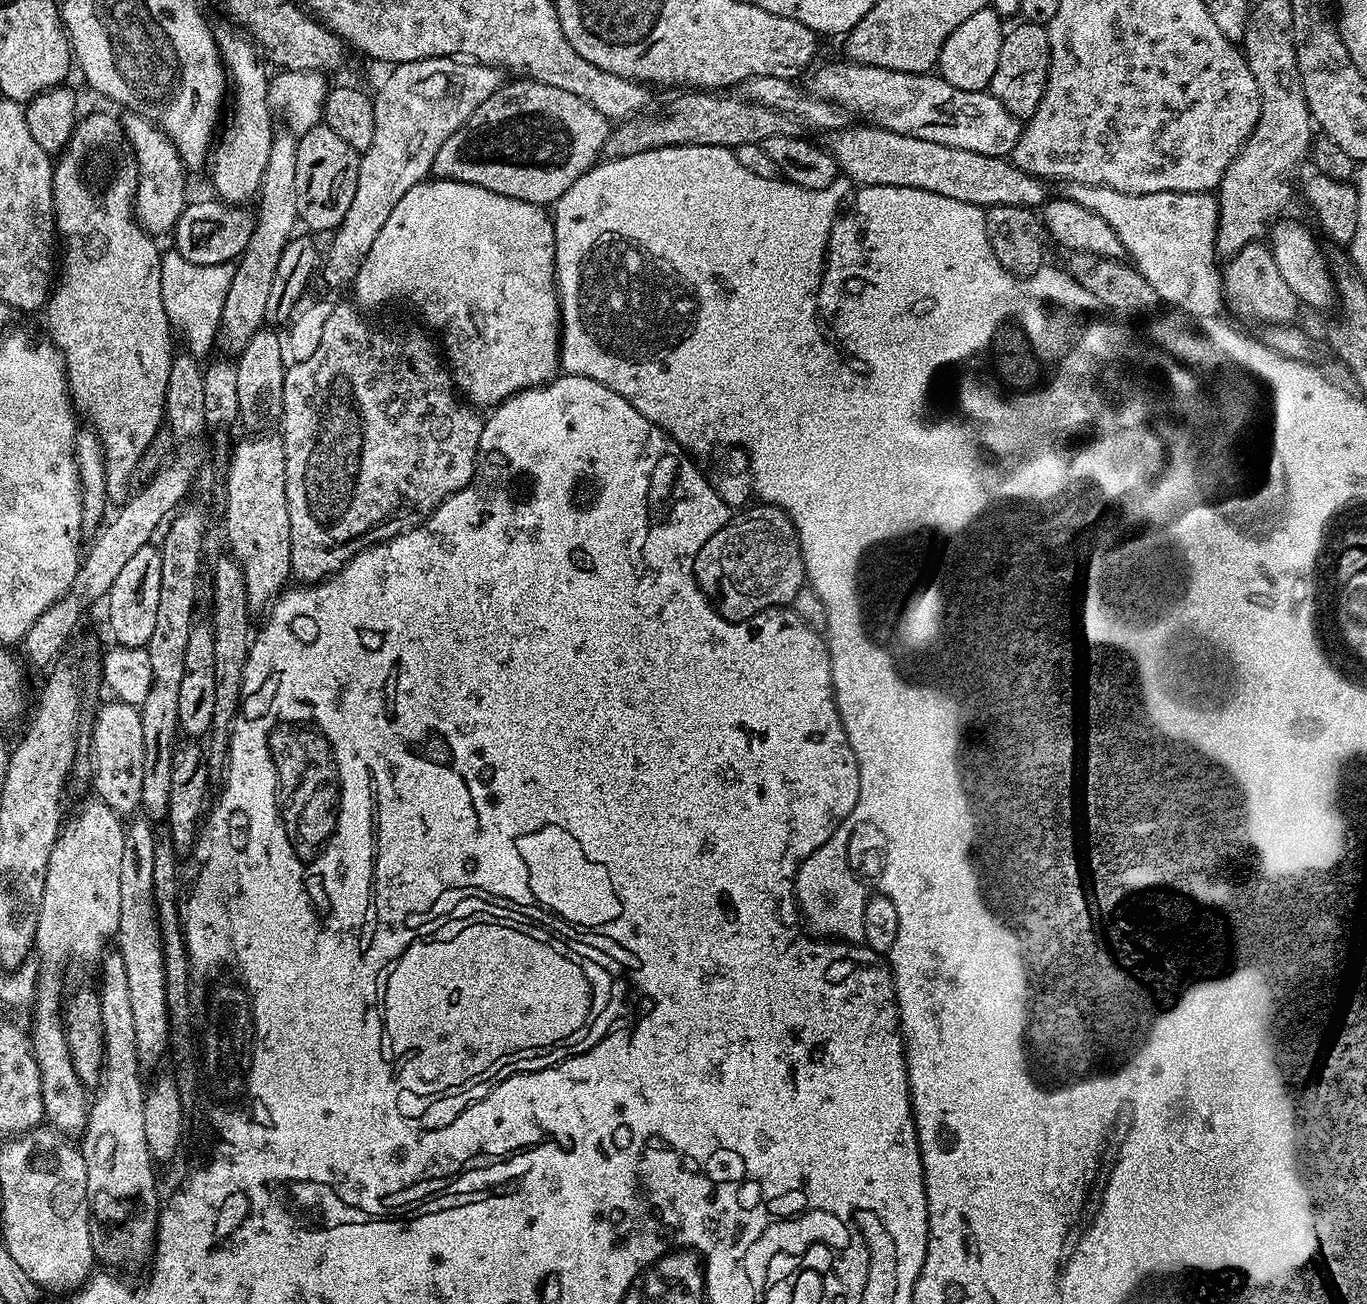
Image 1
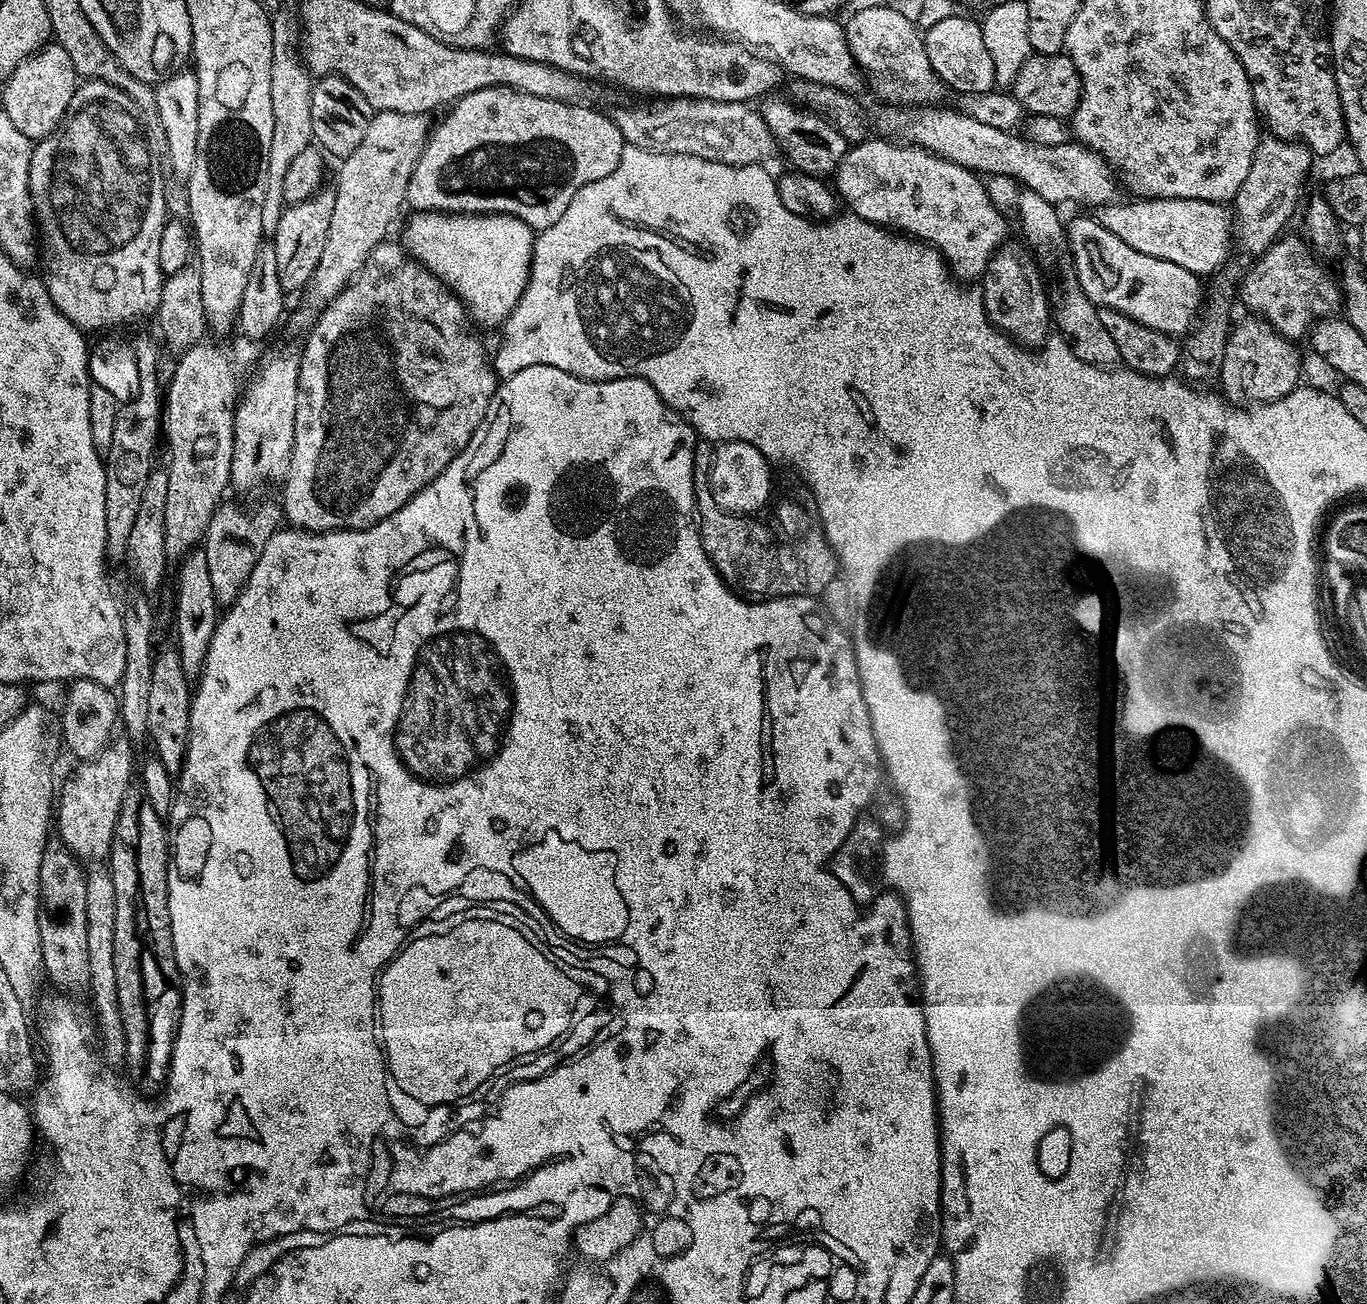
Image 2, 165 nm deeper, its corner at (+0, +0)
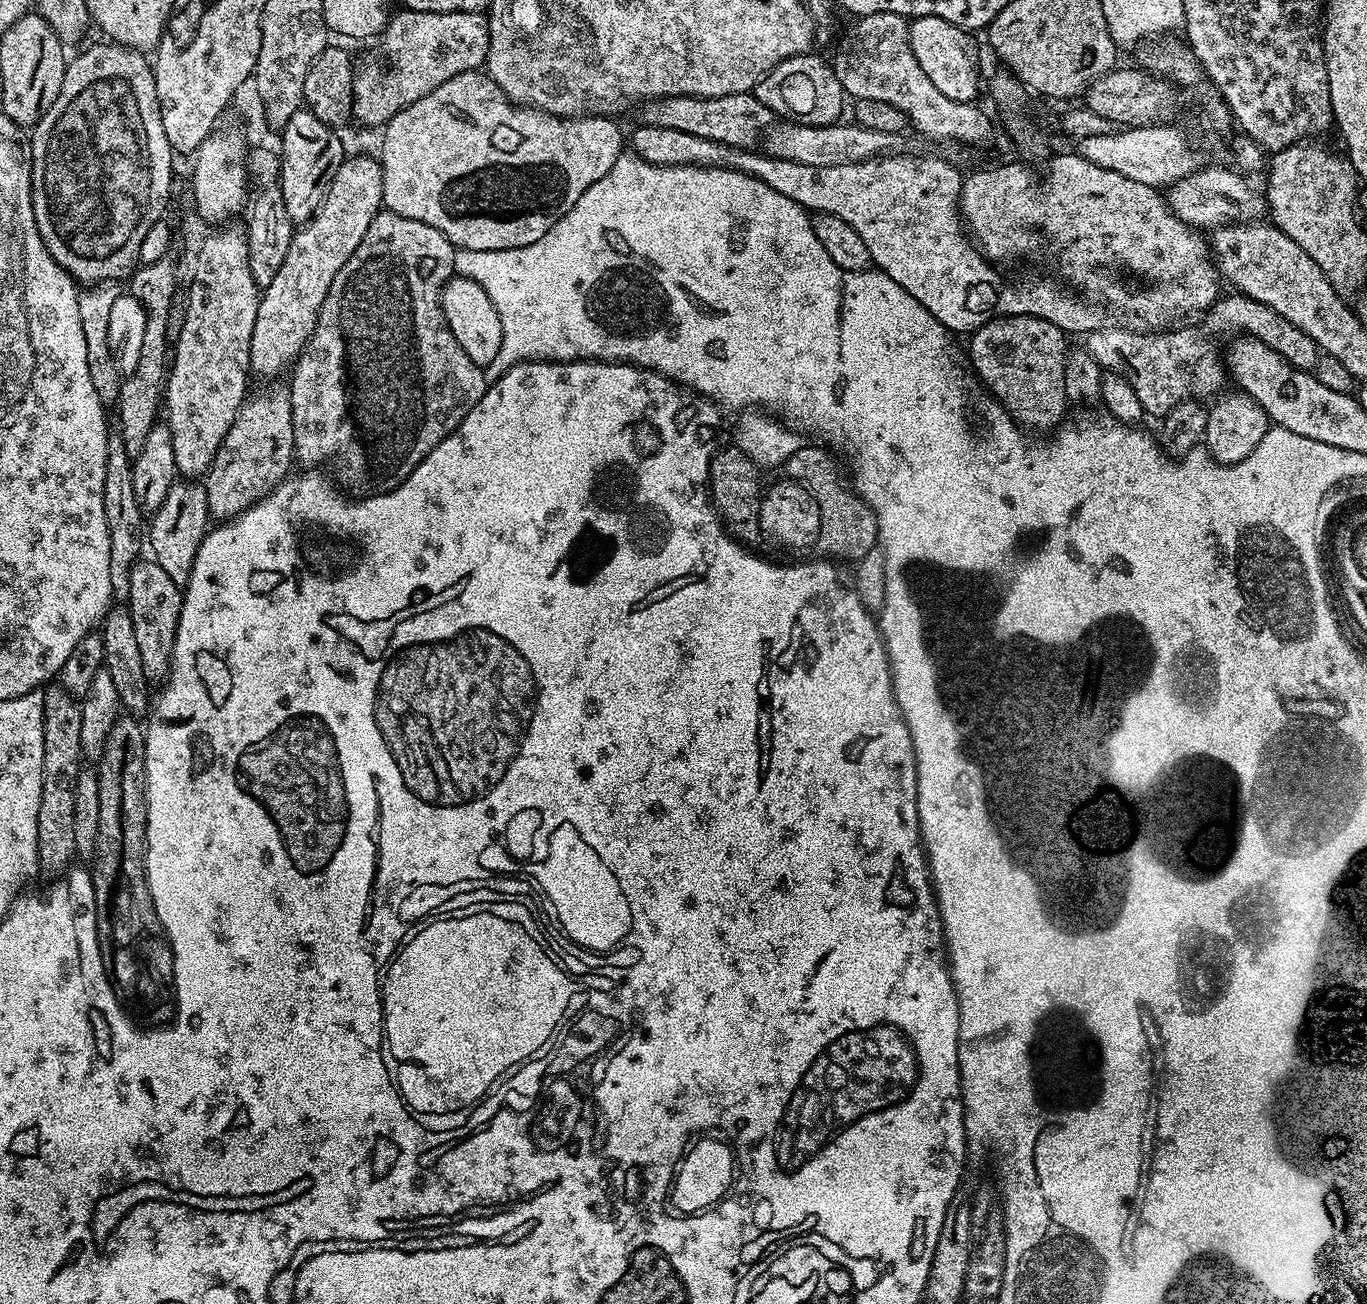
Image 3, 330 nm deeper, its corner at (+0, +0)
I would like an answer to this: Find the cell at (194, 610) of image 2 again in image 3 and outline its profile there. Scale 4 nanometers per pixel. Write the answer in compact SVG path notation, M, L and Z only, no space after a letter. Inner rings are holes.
M188 478L181 479L170 486L170 492L166 494L162 506L158 506L158 510L151 513L147 521L146 544L150 549L151 559L156 560L158 566L162 566L162 570L166 570L166 574L170 574L176 584L183 586L190 578L198 546L209 531L208 499L203 483L193 482Z

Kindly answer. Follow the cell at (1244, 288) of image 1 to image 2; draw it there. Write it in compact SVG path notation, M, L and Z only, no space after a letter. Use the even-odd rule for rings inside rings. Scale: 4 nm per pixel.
M1248 318L1228 333L1218 381L1223 395L1237 406L1269 404L1286 398L1301 383L1297 345L1263 318Z

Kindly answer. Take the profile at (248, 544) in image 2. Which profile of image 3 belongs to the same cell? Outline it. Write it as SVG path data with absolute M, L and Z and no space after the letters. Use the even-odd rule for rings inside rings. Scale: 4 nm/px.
M284 382L269 383L272 384L269 388L264 388L261 392L253 391L245 399L244 405L236 411L230 430L226 430L226 438L222 438L222 446L218 446L218 454L214 454L214 462L208 467L202 480L208 499L208 515L213 521L231 522L235 516L271 494L293 471L296 447L292 421L292 390L287 383L280 383Z

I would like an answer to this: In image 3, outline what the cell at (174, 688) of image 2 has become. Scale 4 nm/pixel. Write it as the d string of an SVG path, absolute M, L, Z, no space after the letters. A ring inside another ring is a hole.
M151 558L137 560L135 566L130 570L130 590L128 591L126 607L134 622L134 638L138 642L142 670L146 670L149 681L156 682L157 680L160 682L168 675L168 667L172 664L172 647L178 630L178 618L182 614L183 601L184 593L181 585L176 584L174 578L170 578L170 574L166 574L166 570L162 570L162 566L158 566L156 560Z

